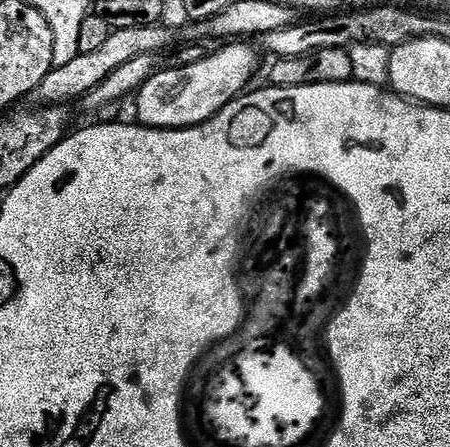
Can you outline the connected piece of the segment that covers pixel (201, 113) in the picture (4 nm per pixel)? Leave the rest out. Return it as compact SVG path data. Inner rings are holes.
M234 40L223 50L207 53L204 60L184 68L162 68L153 74L136 95L137 121L155 130L181 130L183 126L198 126L215 118L227 104L247 93L250 81L258 70L259 51L242 40Z

